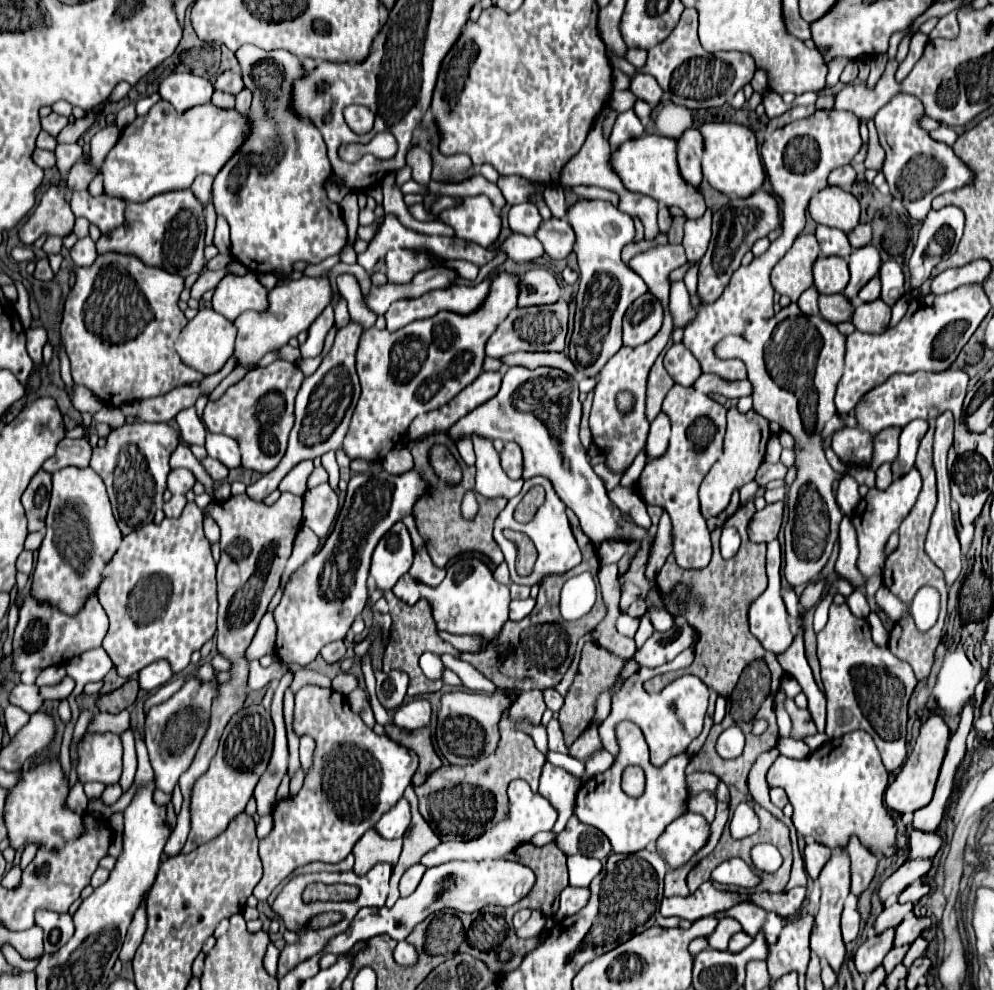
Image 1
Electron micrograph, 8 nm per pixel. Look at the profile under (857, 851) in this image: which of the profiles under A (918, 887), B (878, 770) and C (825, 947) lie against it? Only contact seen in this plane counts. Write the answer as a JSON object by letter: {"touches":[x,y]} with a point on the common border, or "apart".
{"A":"apart","B":{"touches":[863,845]},"C":{"touches":[849,871]}}

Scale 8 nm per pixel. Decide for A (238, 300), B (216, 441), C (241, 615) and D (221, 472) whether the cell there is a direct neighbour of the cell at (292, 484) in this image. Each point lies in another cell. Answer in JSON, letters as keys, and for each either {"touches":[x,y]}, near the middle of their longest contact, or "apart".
{"A":"apart","B":"apart","C":{"touches":[293,494]},"D":"apart"}

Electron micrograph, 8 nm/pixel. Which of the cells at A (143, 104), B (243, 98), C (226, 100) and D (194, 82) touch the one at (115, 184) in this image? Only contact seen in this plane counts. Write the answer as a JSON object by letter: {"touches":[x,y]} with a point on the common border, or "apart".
{"A":{"touches":[149,108]},"B":{"touches":[240,111]},"C":{"touches":[220,107]},"D":{"touches":[186,109]}}

